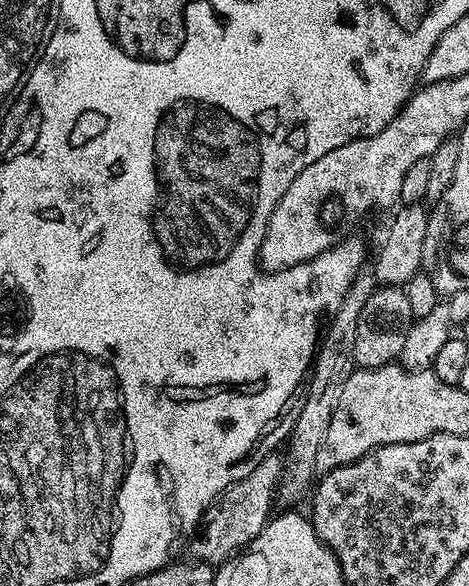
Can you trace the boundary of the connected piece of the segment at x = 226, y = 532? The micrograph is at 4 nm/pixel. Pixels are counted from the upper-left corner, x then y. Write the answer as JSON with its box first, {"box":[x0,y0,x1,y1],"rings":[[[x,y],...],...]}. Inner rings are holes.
{"box":[189,455,283,567],"rings":[[[268,455],[260,465],[253,467],[253,471],[249,471],[249,475],[245,475],[245,479],[233,483],[225,492],[220,493],[203,513],[203,520],[199,522],[189,542],[192,553],[190,556],[204,565],[218,567],[246,549],[250,541],[261,535],[273,516],[271,504],[276,504],[279,477],[282,473],[283,457]]]}

